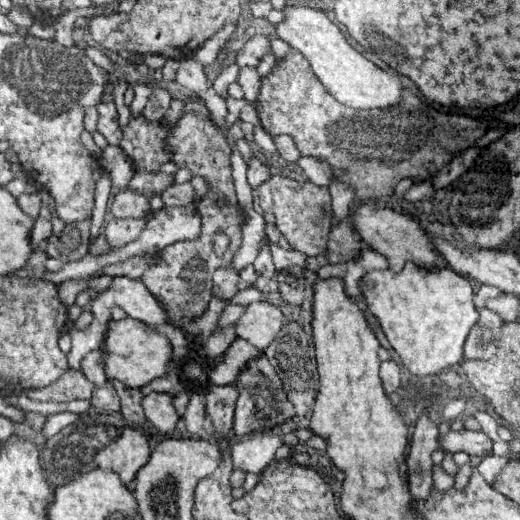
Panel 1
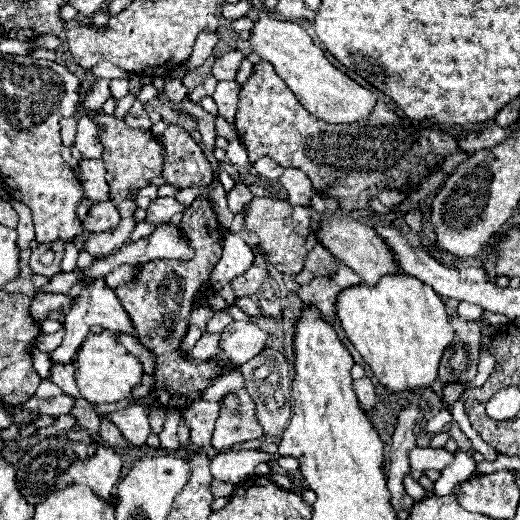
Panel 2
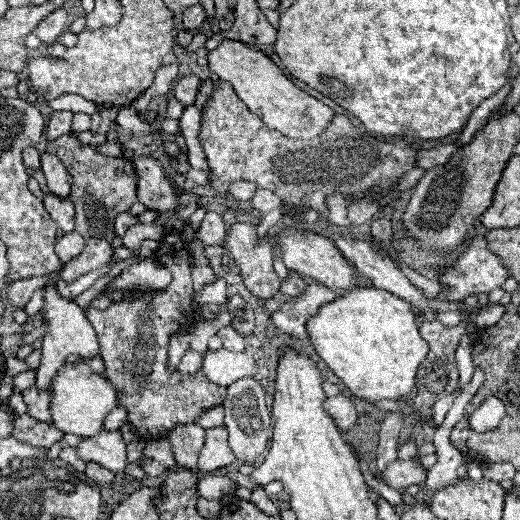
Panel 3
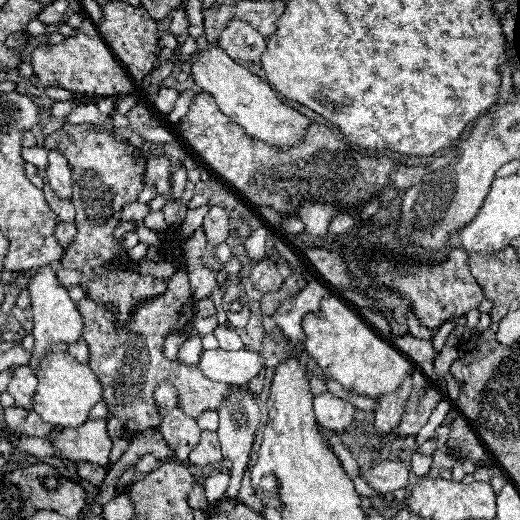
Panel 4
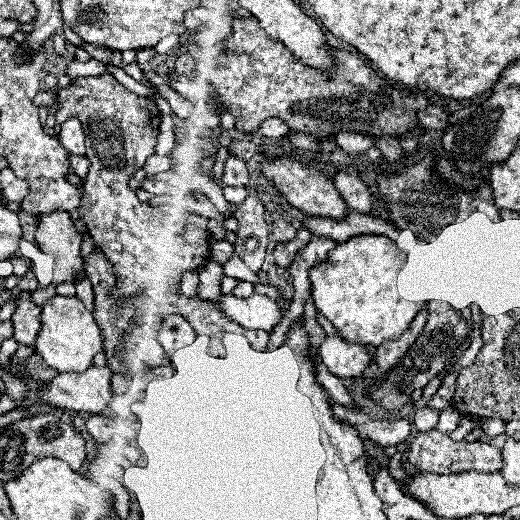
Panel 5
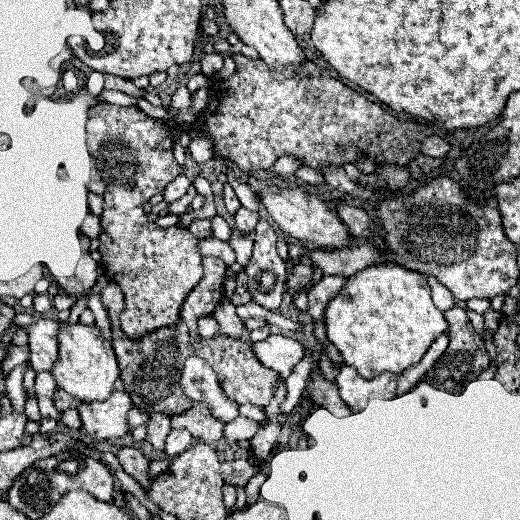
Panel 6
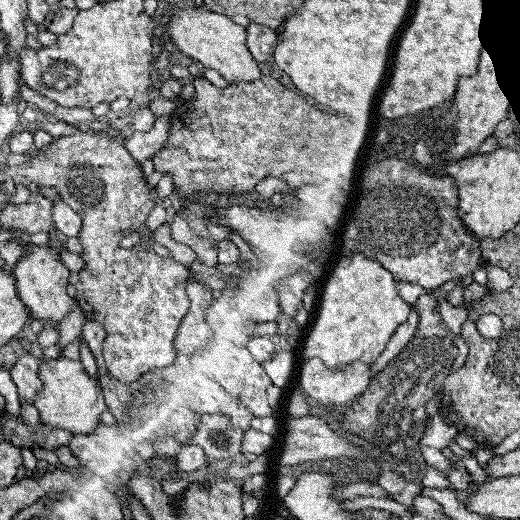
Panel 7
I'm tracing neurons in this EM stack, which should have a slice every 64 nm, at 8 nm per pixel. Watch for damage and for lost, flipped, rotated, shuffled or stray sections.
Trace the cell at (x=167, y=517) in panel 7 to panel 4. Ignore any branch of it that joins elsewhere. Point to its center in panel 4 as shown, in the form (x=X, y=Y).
(x=95, y=474)

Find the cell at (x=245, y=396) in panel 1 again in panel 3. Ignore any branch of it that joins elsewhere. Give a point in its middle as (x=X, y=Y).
(x=216, y=455)

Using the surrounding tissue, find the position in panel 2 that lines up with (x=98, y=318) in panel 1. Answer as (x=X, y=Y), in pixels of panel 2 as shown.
(x=75, y=333)

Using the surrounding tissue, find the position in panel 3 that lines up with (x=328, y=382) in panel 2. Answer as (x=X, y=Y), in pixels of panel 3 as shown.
(x=307, y=401)

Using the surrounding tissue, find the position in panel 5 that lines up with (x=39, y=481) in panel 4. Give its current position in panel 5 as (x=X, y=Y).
(x=43, y=427)

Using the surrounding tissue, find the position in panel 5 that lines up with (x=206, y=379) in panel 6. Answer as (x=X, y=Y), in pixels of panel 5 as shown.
(x=187, y=338)

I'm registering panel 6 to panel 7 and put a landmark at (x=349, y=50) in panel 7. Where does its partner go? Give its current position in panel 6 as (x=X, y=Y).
(x=380, y=33)

